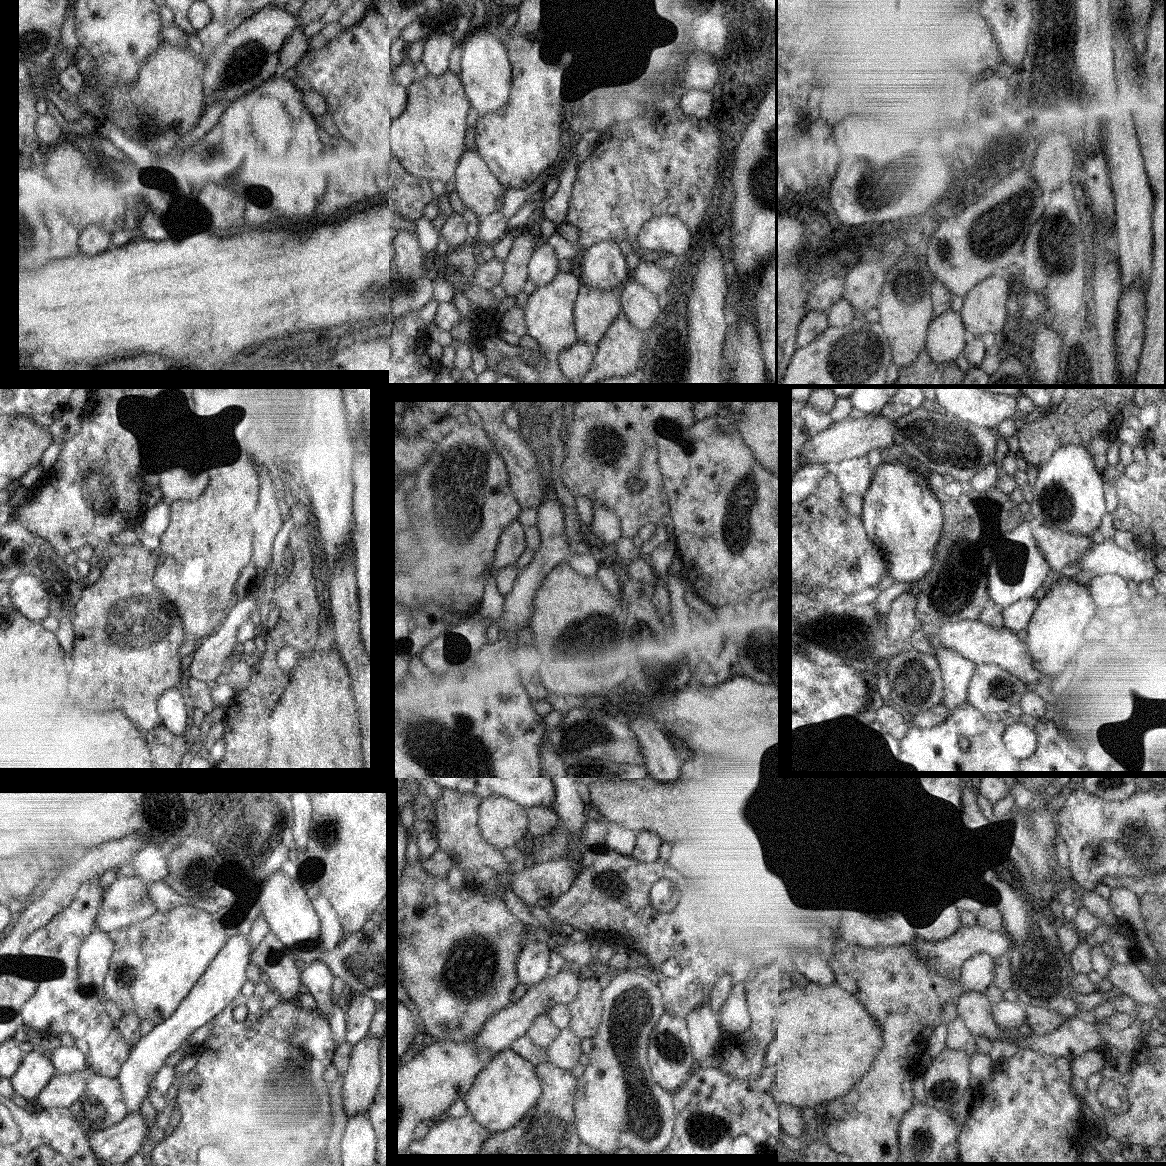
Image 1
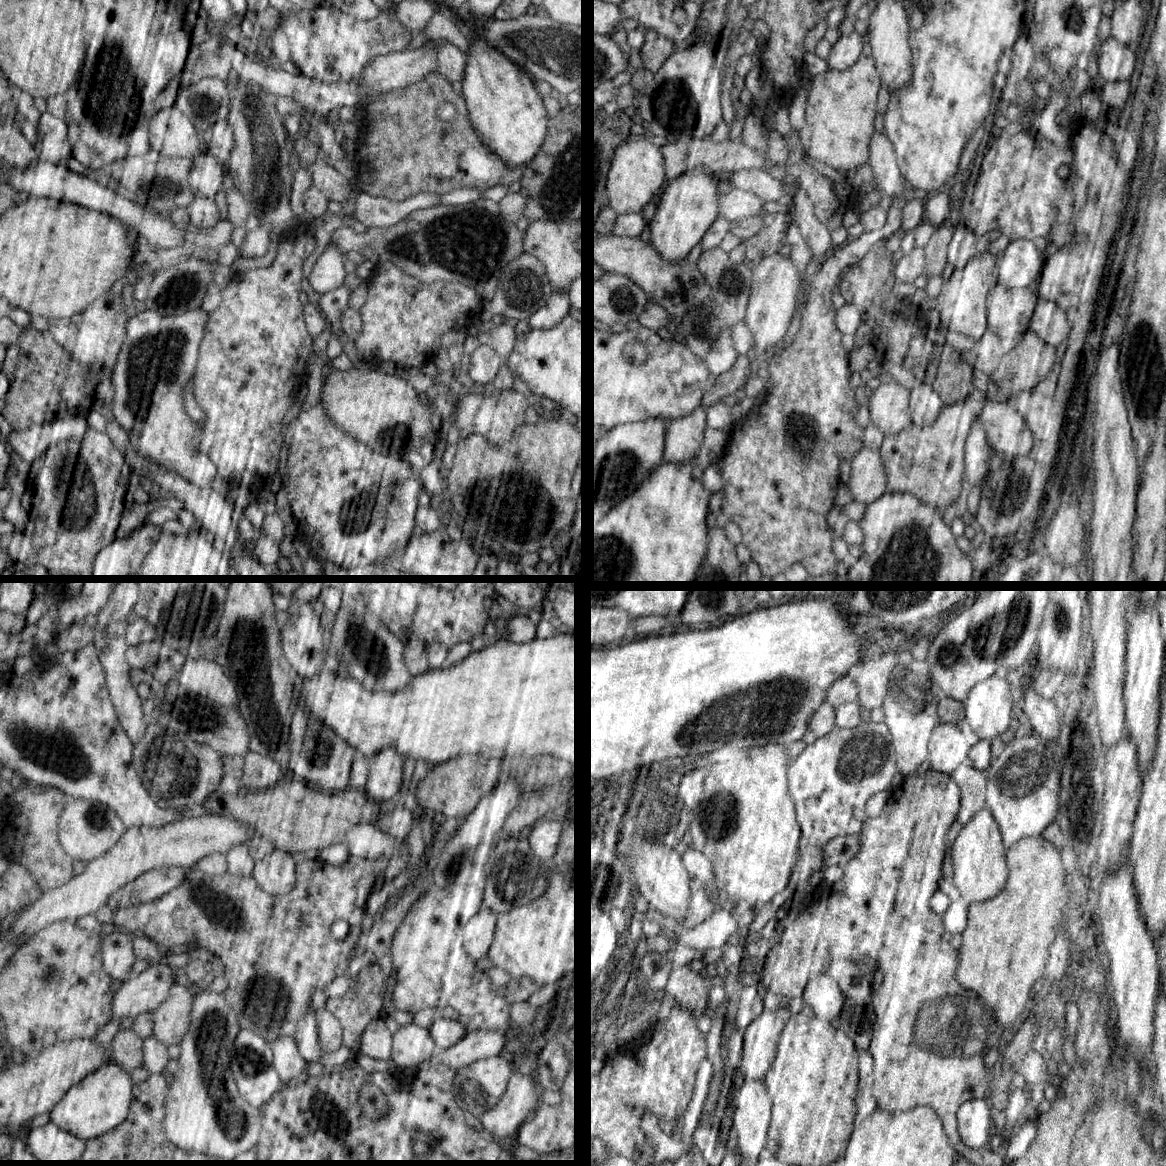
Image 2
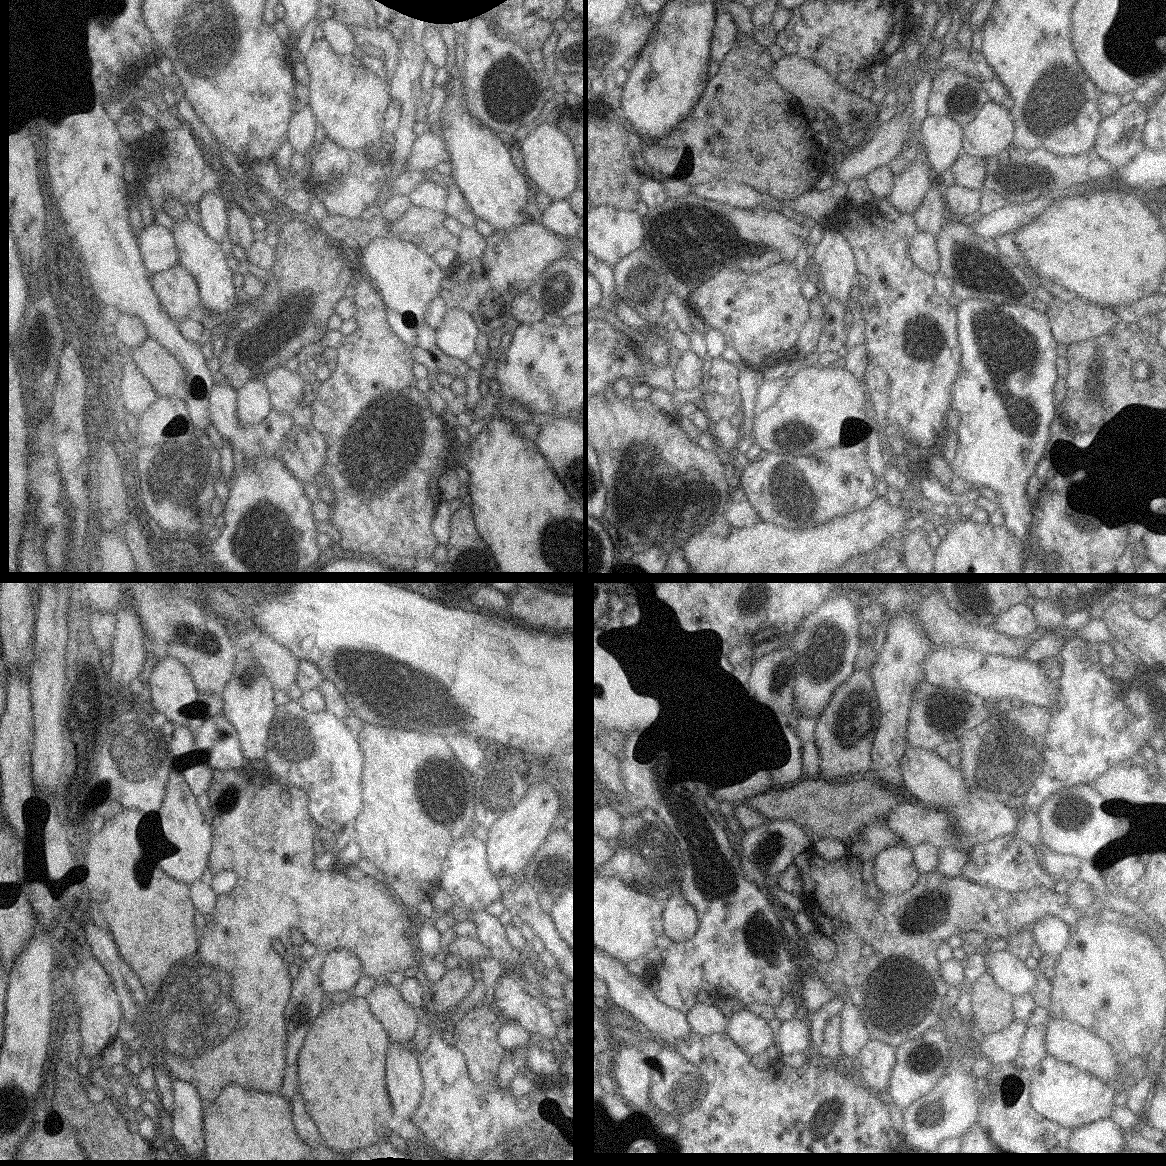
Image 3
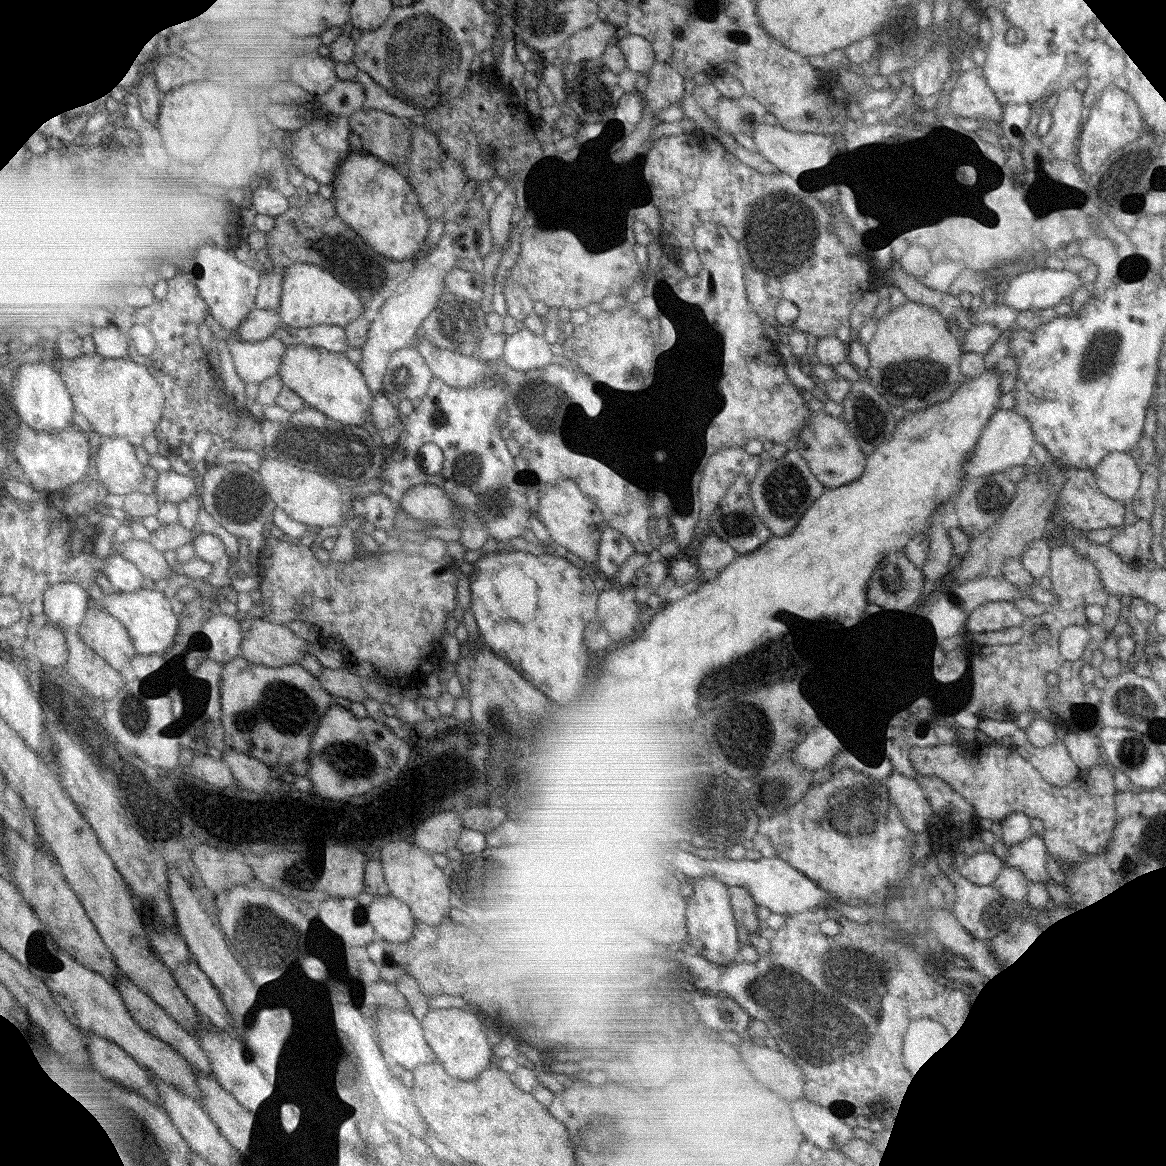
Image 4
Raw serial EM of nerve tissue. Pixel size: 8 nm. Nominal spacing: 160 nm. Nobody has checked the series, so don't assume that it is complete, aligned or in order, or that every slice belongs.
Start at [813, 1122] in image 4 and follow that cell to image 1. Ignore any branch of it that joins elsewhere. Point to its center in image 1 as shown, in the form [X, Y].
[357, 1146]

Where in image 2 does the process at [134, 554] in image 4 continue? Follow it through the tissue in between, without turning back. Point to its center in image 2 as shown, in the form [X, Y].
[936, 251]

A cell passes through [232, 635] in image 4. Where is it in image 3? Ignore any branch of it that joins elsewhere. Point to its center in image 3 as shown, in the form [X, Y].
[253, 404]

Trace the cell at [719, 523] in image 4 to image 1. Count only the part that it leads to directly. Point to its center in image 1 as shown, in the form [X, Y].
[66, 237]

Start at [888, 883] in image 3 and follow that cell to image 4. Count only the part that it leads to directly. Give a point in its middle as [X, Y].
[997, 616]

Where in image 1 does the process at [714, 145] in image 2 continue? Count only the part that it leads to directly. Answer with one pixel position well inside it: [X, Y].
[1059, 549]

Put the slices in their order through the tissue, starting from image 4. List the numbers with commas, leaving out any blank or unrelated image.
4, 1, 2, 3

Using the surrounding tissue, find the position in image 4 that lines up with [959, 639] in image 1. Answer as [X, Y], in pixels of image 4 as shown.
[391, 317]

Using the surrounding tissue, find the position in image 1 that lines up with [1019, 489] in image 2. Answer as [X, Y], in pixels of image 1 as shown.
[998, 101]

